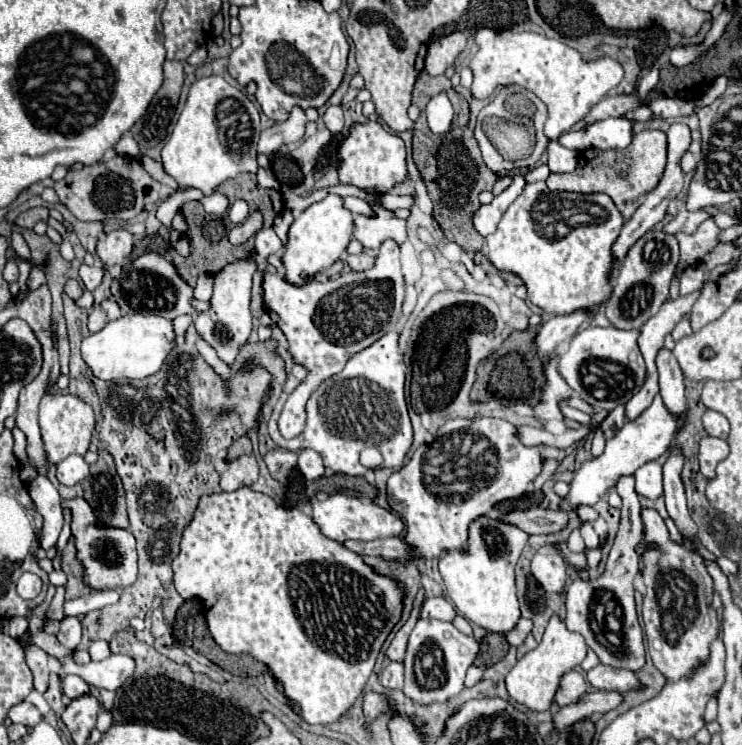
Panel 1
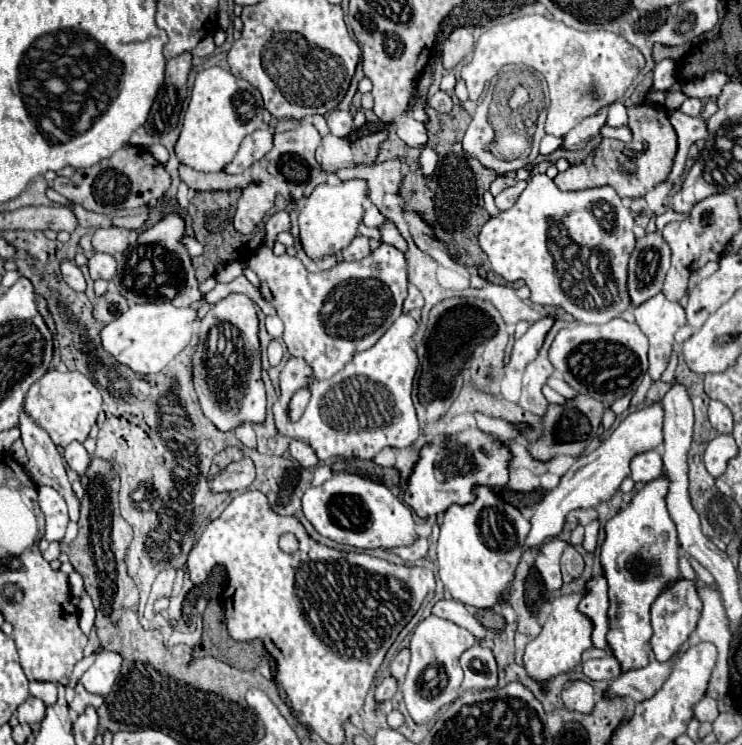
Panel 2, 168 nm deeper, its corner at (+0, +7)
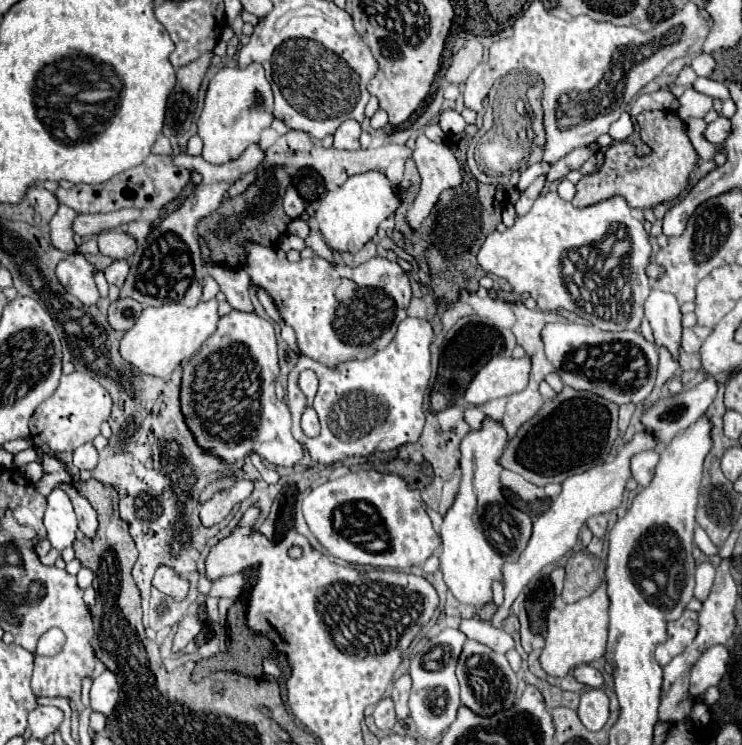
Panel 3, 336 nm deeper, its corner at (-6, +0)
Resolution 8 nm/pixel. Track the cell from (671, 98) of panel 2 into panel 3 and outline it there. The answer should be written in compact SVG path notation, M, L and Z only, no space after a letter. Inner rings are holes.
M687 89L679 97L679 107L675 109L675 115L679 115L683 121L689 117L705 117L713 107L713 99L707 95L697 93L695 89Z

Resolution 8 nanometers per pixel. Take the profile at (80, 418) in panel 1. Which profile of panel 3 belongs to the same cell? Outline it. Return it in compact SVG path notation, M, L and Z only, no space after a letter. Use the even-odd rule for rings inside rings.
M79 371L61 375L57 391L35 409L35 415L29 421L31 437L35 437L39 443L45 443L53 453L75 451L79 445L91 443L99 435L99 427L103 421L109 419L109 413L111 397L105 387L99 385L99 381Z

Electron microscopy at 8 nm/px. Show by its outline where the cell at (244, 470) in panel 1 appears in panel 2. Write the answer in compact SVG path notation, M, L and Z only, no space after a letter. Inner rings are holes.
M249 458L229 464L223 468L215 480L211 480L211 492L237 492L245 490L255 480L255 466Z

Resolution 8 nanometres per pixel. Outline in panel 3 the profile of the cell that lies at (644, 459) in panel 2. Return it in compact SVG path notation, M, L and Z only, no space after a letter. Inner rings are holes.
M657 451L637 453L637 455L631 459L633 479L635 479L641 487L647 487L647 483L651 483L651 479L655 477L655 467L657 467L657 463L659 463L659 453L657 453Z

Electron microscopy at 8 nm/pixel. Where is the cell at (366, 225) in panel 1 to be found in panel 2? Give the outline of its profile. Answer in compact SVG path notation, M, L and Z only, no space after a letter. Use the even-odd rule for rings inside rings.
M385 222L385 224L383 224L383 228L381 228L381 240L383 240L385 244L395 246L395 248L401 250L401 252L407 252L405 240L399 236L399 232L395 230L395 226L393 226L391 222Z

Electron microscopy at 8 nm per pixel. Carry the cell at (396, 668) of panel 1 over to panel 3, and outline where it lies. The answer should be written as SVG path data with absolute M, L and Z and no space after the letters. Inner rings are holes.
M385 697L377 703L375 711L373 711L373 719L375 719L375 725L379 729L393 729L393 725L397 723L397 717L395 717L395 703L391 697Z

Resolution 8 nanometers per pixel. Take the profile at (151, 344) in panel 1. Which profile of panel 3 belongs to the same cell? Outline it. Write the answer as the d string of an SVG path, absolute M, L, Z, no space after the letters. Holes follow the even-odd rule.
M215 299L207 303L201 301L197 307L185 307L181 303L147 307L143 309L135 325L123 335L119 343L119 353L129 365L137 367L147 375L167 377L183 359L199 351L199 347L207 341L207 337L215 333L217 321L219 321L219 313Z

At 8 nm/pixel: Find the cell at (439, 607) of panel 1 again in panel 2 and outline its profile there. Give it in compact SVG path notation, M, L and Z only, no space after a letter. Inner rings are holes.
M439 600L433 606L433 614L467 628L475 636L475 640L483 640L487 634L487 628L465 608L465 604L457 602L457 600Z

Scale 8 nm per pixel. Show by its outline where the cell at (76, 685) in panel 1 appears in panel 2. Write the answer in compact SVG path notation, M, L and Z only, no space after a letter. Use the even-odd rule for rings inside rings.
M77 684L75 688L75 700L71 704L71 708L77 712L77 714L83 714L89 706L93 708L99 708L103 704L103 698L101 696L93 696L89 692L85 692L85 688L81 684Z

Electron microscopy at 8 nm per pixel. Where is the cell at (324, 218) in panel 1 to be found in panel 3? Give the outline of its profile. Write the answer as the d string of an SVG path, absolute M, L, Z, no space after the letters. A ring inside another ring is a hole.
M369 171L369 173L353 175L339 189L325 193L319 199L315 219L319 223L321 235L327 239L327 245L333 251L357 253L367 241L373 239L379 223L387 215L395 213L397 207L399 207L399 197L393 195L391 183L387 181L387 177L379 171Z

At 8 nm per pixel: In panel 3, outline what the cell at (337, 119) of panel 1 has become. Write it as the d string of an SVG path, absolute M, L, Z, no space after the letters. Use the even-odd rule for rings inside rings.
M349 119L345 123L341 123L335 131L335 143L333 147L337 149L359 149L359 135L361 135L361 127L357 121Z

